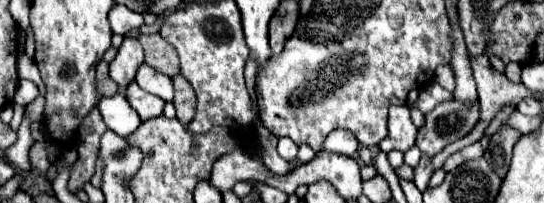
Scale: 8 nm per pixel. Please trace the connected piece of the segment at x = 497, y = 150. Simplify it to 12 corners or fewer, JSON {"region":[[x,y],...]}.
{"region":[[504,125],[490,137],[484,159],[500,179],[508,173],[512,147],[522,135]]}

